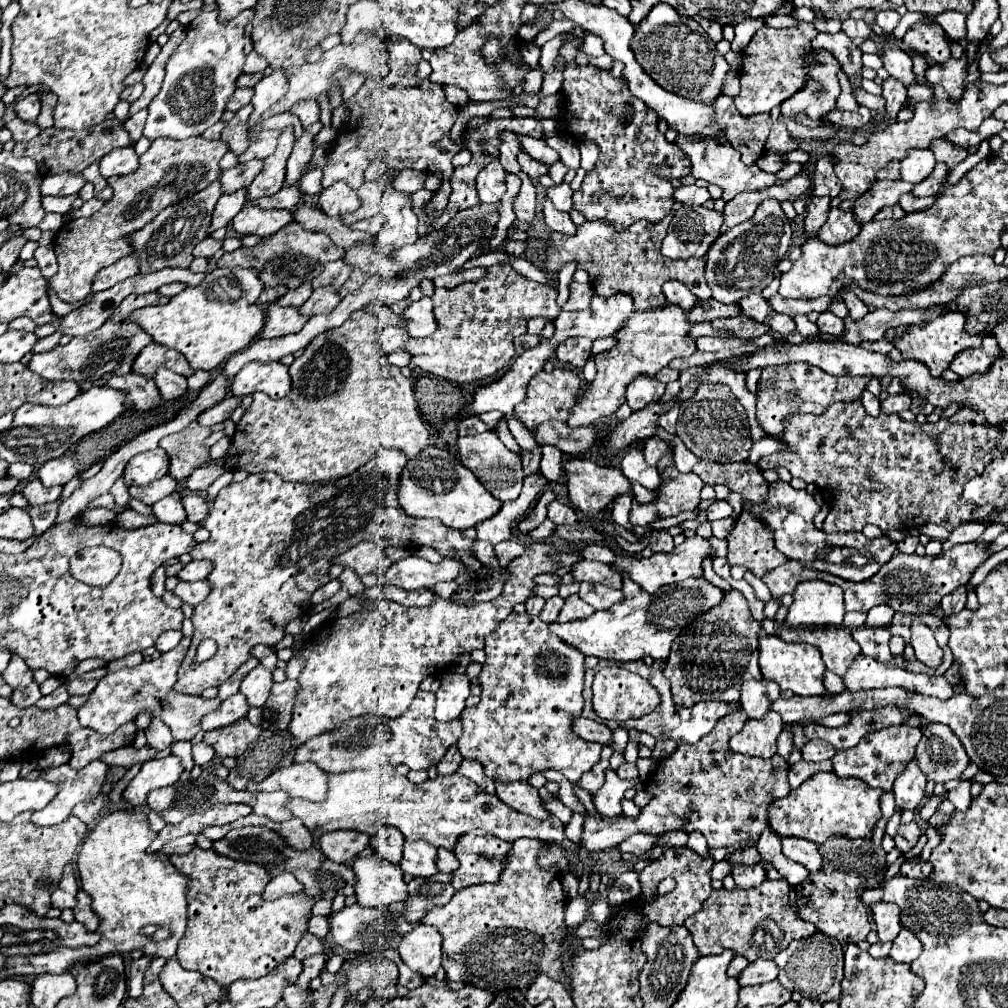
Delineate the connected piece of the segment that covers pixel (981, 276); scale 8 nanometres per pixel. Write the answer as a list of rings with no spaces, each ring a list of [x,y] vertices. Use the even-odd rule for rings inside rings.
[[[987,255],[962,257],[947,268],[946,272],[942,275],[942,278],[936,281],[936,284],[934,284],[930,290],[916,292],[916,294],[912,294],[910,298],[902,298],[902,296],[900,296],[900,298],[880,296],[880,294],[866,292],[866,290],[862,290],[862,288],[858,288],[858,286],[854,286],[854,284],[844,286],[844,290],[854,292],[866,306],[874,306],[874,308],[890,308],[890,310],[902,310],[902,308],[928,308],[928,306],[934,306],[932,302],[936,302],[936,304],[948,304],[948,302],[950,302],[952,298],[956,298],[965,287],[980,284],[980,282],[992,282],[992,280],[996,280],[998,274],[1000,274],[996,268],[998,268],[998,266],[994,264],[994,260]]]

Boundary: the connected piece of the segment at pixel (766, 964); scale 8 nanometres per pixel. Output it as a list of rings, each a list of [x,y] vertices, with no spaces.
[[[756,960],[744,968],[738,982],[740,986],[752,986],[752,984],[772,982],[776,980],[776,976],[778,976],[778,966],[774,960]]]

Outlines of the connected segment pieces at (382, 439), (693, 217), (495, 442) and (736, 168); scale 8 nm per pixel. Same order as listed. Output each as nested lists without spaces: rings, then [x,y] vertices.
[[[366,310],[354,312],[342,326],[314,338],[306,346],[304,354],[298,356],[290,366],[292,392],[280,400],[270,400],[266,394],[256,392],[252,406],[244,412],[236,426],[226,456],[196,468],[186,478],[186,488],[190,492],[204,494],[220,474],[236,470],[244,470],[248,474],[276,472],[290,482],[328,484],[352,474],[354,470],[364,466],[364,462],[386,448],[400,450],[408,454],[408,458],[414,458],[430,444],[430,432],[422,416],[418,414],[411,380],[404,379],[400,369],[392,366],[380,350],[380,322]]]
[[[682,206],[668,228],[662,242],[662,254],[672,260],[702,258],[712,242],[720,236],[722,214],[704,206]]]
[[[484,432],[484,434],[476,434],[476,436],[458,438],[458,448],[460,448],[460,460],[462,460],[462,464],[476,474],[476,478],[484,484],[484,488],[494,498],[498,498],[502,502],[518,498],[518,494],[522,490],[522,482],[524,482],[522,460],[520,460],[518,454],[510,452],[500,442],[500,438],[496,436],[496,432]]]
[[[678,136],[676,144],[688,154],[688,158],[692,160],[692,174],[694,178],[702,178],[710,184],[716,184],[724,190],[724,196],[722,198],[726,202],[730,202],[736,194],[740,192],[748,192],[748,190],[762,190],[762,188],[768,188],[772,184],[776,184],[778,178],[786,180],[786,178],[792,178],[802,166],[797,162],[787,162],[777,174],[766,174],[762,172],[758,166],[750,166],[746,168],[742,162],[740,162],[740,154],[738,150],[734,150],[730,144],[724,144],[720,146],[716,138],[700,138],[700,140],[694,140],[694,138],[684,138],[684,136]]]

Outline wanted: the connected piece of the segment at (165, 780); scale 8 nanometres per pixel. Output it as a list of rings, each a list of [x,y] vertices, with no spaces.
[[[168,756],[162,760],[150,760],[142,766],[142,770],[136,774],[136,778],[130,780],[126,786],[122,798],[128,798],[130,806],[140,806],[146,800],[146,794],[154,788],[164,788],[172,786],[184,768],[180,766],[180,758]]]

